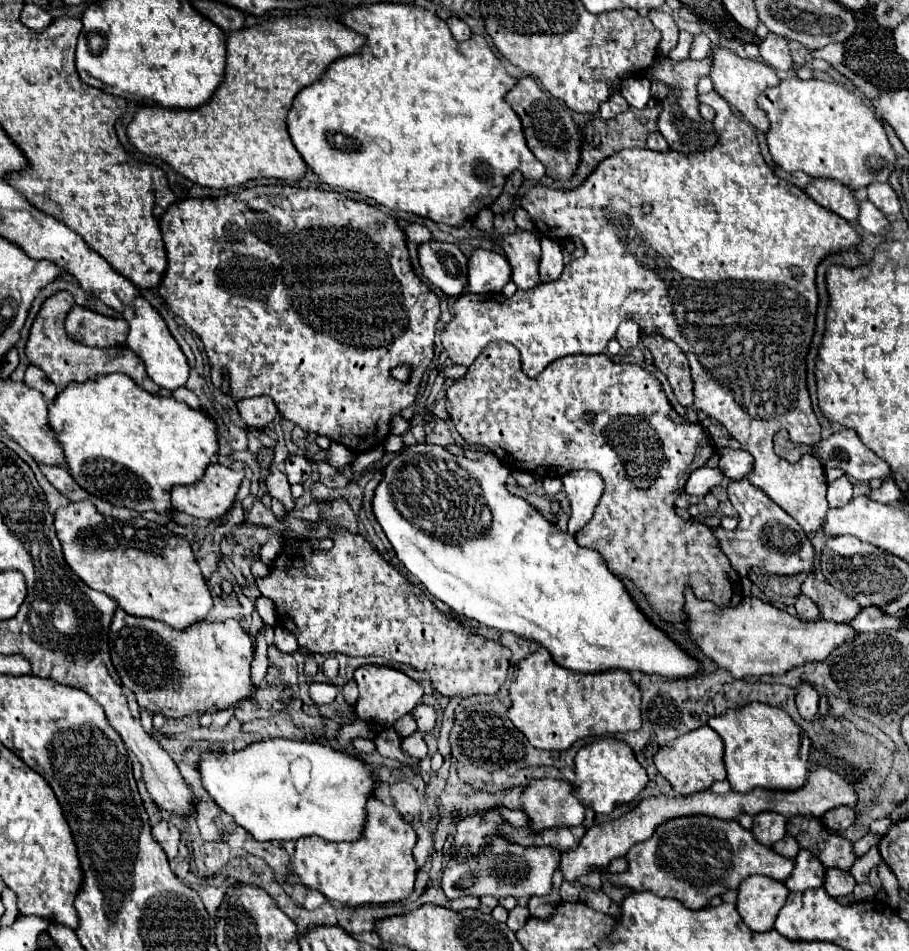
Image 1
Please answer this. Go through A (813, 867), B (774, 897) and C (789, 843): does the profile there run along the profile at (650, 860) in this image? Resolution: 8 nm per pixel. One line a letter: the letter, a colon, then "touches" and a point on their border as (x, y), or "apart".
A: touches (790, 870)
B: touches (761, 875)
C: touches (779, 854)

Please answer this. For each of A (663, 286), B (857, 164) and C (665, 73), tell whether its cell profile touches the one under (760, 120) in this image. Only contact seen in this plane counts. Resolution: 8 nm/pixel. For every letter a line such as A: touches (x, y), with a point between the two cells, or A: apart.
A: touches (724, 99)
B: touches (761, 106)
C: touches (712, 64)

